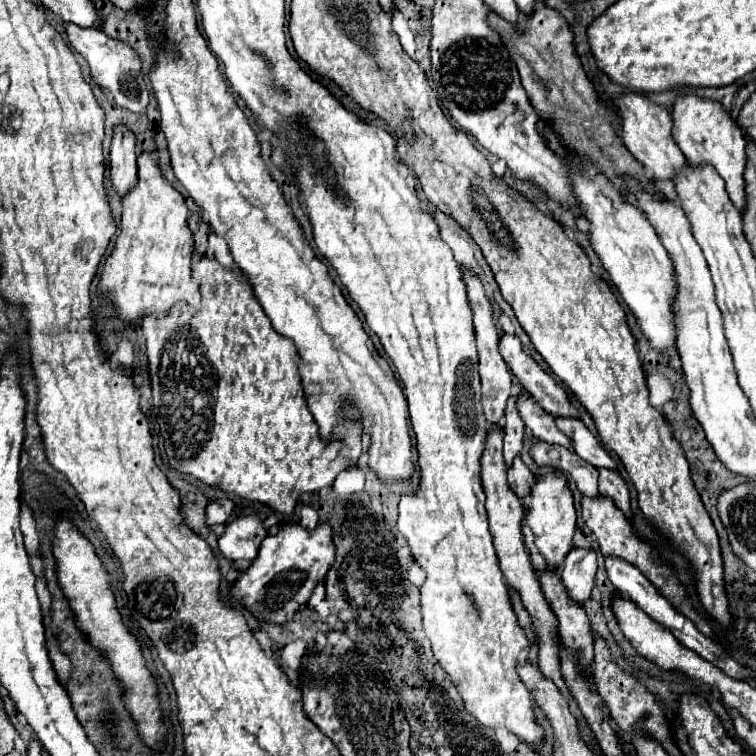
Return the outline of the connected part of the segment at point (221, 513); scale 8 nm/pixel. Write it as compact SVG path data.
M223 498L223 502L211 502L209 506L207 506L207 522L213 526L213 524L225 524L227 522L227 518L231 516L231 512L233 512L233 508L235 508L235 504L233 504L233 500L229 500L229 498Z

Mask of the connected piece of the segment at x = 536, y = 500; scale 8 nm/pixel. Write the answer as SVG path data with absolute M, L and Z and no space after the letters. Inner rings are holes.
M553 470L537 478L537 482L531 486L531 502L529 502L529 512L525 516L525 524L535 534L535 546L545 558L549 568L557 568L569 554L573 546L575 520L577 520L577 512L573 506L573 494L569 490L565 474L559 470Z

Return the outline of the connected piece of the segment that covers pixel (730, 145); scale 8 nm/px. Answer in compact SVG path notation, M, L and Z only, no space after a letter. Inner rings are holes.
M679 96L671 106L673 118L673 138L681 152L695 166L711 164L727 184L727 194L731 202L743 210L745 190L743 190L743 170L745 170L745 136L741 128L733 122L729 112L717 102L699 96Z

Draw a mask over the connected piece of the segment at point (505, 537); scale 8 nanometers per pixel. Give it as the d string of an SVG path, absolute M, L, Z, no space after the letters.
M489 424L489 434L485 440L485 450L481 454L481 484L487 496L485 508L489 514L489 530L493 534L493 544L499 556L499 564L503 570L503 576L509 586L513 586L519 594L521 600L525 602L525 608L533 614L533 626L537 626L537 646L539 646L539 668L541 672L551 678L557 688L563 694L569 694L569 688L565 686L559 670L559 658L557 658L557 618L553 618L553 612L549 610L549 604L545 602L545 596L541 594L541 584L537 582L537 576L533 574L531 566L531 556L523 544L523 534L521 534L521 520L523 520L523 506L521 500L513 494L513 490L507 484L507 466L501 454L503 446L503 428L499 424Z

